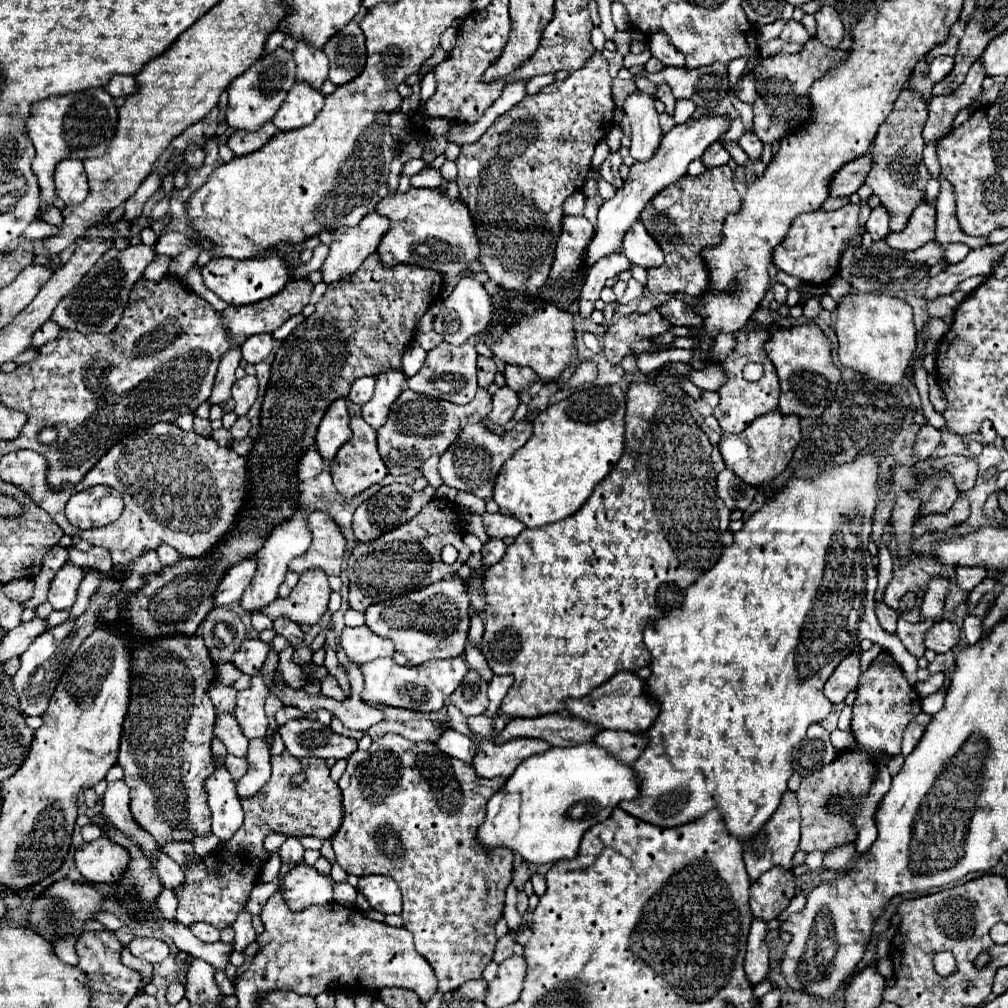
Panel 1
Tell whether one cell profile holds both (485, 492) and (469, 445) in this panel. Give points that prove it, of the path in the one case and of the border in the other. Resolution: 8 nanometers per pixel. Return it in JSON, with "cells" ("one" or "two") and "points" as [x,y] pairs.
{"cells":"one","points":[[479,466]]}

